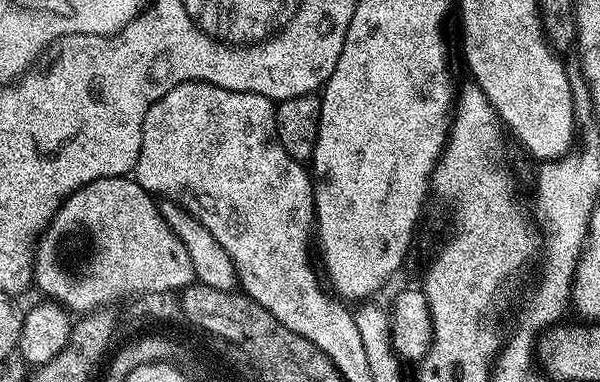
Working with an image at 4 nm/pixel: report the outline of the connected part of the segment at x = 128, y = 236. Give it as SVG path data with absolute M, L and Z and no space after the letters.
M107 177L99 181L91 181L86 187L79 188L70 198L62 202L61 207L55 213L55 217L50 221L48 227L41 232L41 237L37 241L35 254L33 256L33 283L42 291L46 300L60 303L66 311L70 313L94 313L102 309L109 309L112 303L117 303L120 299L129 299L132 295L141 295L137 297L148 297L155 293L164 291L180 292L182 289L190 286L194 282L193 270L191 269L191 257L187 257L187 249L183 249L183 241L171 233L167 221L163 221L161 208L158 200L144 191L138 185L137 180L132 177Z

